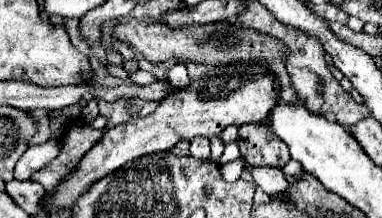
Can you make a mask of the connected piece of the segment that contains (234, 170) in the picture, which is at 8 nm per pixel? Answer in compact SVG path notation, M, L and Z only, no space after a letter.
M238 158L234 162L228 162L228 164L220 166L220 174L226 182L236 182L242 174L242 166L244 166L244 162L242 162L242 158Z

